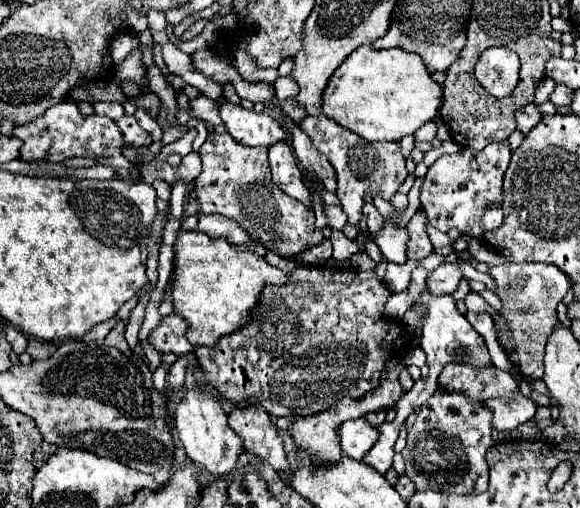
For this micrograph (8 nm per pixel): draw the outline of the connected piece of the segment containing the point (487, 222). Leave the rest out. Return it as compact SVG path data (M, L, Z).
M491 142L483 150L471 150L463 148L457 154L441 156L425 174L425 182L421 188L421 206L427 214L427 220L431 226L435 226L441 232L449 232L451 228L457 228L471 236L483 236L487 230L495 230L503 224L503 174L509 166L511 148L509 142Z

